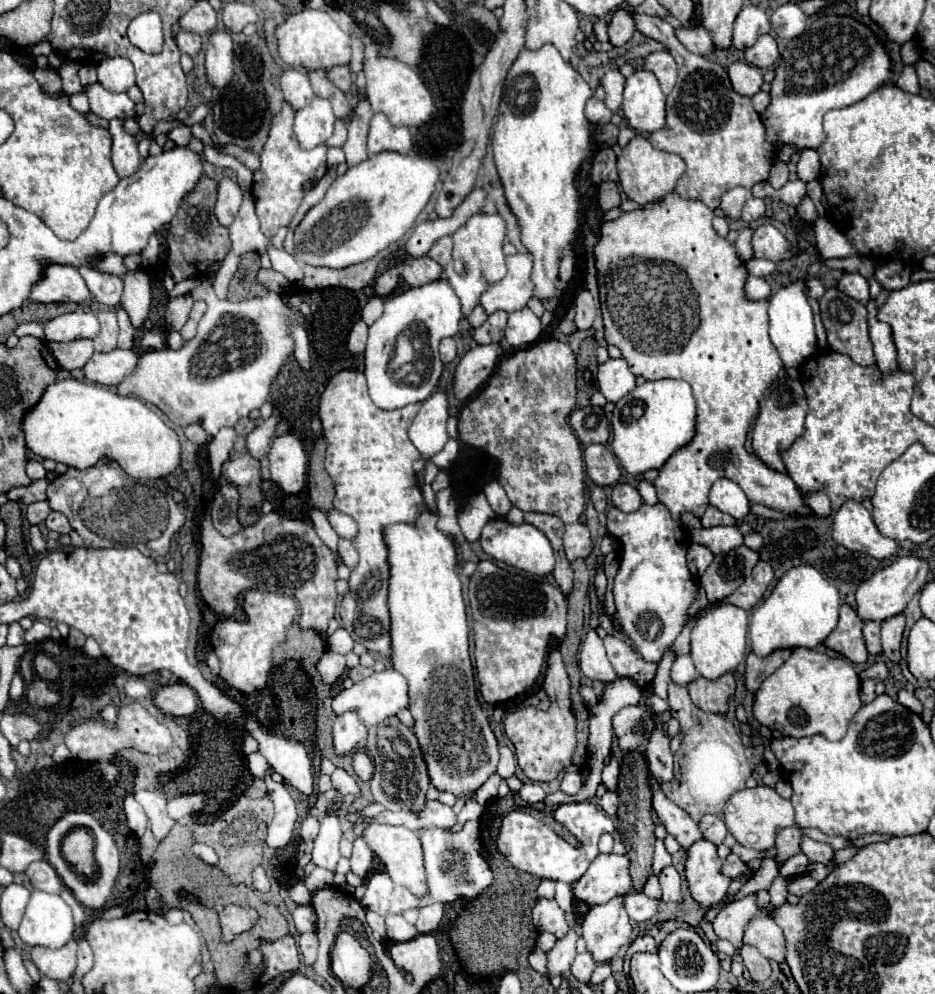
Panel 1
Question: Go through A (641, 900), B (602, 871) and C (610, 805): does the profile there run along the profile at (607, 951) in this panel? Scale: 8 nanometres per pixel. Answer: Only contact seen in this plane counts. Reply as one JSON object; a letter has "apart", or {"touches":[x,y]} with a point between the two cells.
{"A":{"touches":[626,912]},"B":{"touches":[607,901]},"C":"apart"}

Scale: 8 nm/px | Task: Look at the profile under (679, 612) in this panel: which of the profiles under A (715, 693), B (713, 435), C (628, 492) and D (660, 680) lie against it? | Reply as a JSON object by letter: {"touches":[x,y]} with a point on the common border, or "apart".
{"A":"apart","B":{"touches":[669,511]},"C":{"touches":[624,510]},"D":{"touches":[662,654]}}

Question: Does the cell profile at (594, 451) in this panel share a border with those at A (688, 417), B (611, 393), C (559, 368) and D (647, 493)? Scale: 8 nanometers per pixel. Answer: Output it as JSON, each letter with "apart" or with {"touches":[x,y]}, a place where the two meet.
{"A":{"touches":[615,457]},"B":"apart","C":{"touches":[583,463]},"D":"apart"}

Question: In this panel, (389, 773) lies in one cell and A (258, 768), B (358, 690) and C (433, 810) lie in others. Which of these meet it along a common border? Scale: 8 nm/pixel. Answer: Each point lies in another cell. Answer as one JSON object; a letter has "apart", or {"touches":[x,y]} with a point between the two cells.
{"A":"apart","B":{"touches":[380,722]},"C":{"touches":[407,809]}}

